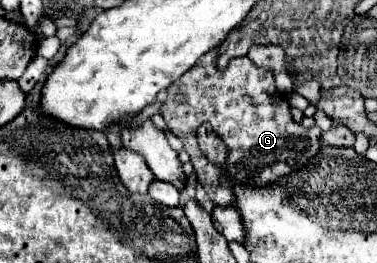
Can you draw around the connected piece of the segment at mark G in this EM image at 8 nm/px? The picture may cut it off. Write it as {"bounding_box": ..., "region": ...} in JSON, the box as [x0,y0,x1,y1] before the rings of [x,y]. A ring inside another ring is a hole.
{"bounding_box":[161,50,321,206],"region":[[[211,50],[211,54],[199,58],[199,66],[195,66],[191,74],[183,74],[183,78],[175,82],[175,86],[167,88],[167,98],[161,106],[161,114],[169,130],[183,142],[185,150],[189,152],[197,180],[205,188],[213,204],[233,206],[235,196],[231,194],[227,176],[233,176],[239,182],[247,184],[275,182],[275,178],[281,178],[291,170],[299,170],[299,166],[305,166],[307,160],[319,152],[321,130],[317,126],[303,128],[291,118],[289,102],[277,90],[271,70],[255,66],[247,56],[229,60],[227,68],[221,70],[217,68],[217,54],[219,50]],[[177,94],[185,94],[187,102],[179,102],[175,98]],[[203,122],[209,122],[213,126],[213,130],[223,138],[229,150],[225,170],[211,166],[197,146],[195,132]]]}

